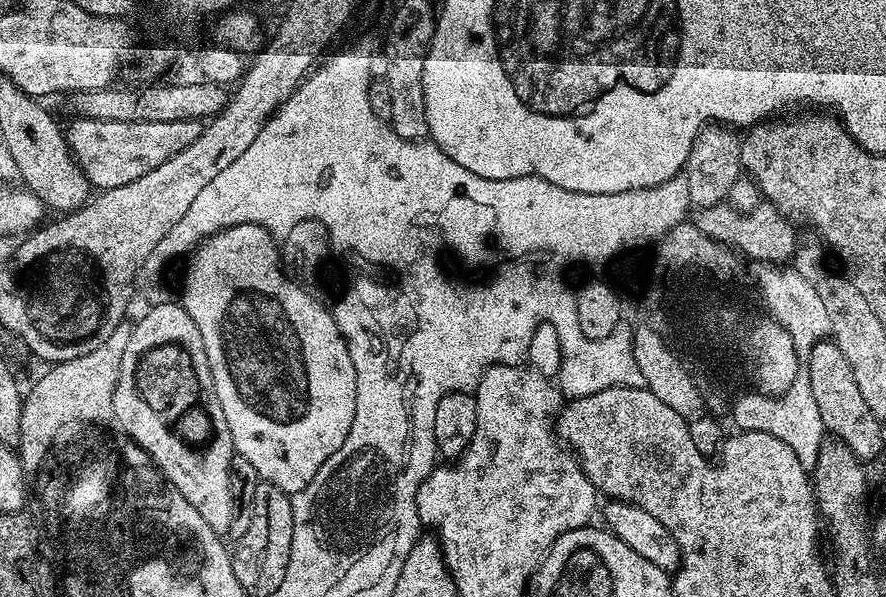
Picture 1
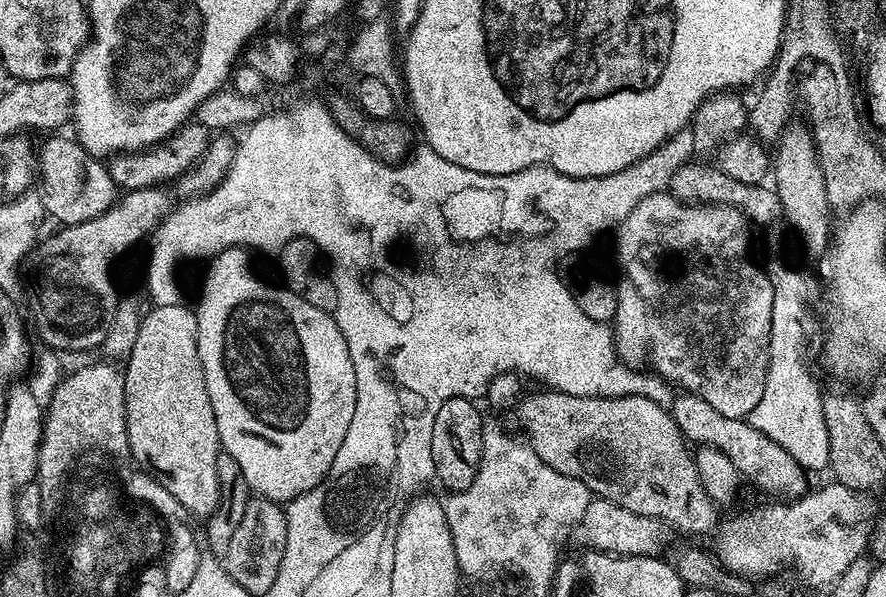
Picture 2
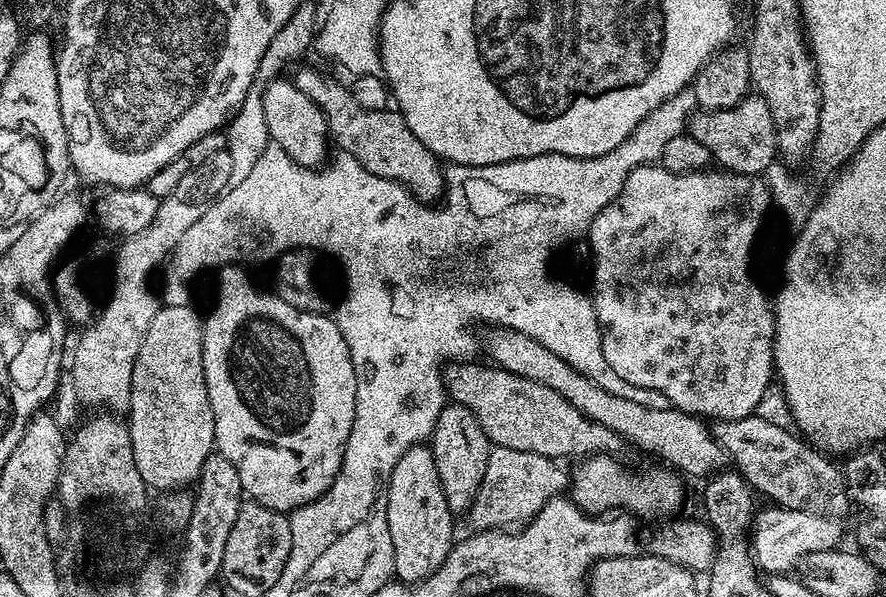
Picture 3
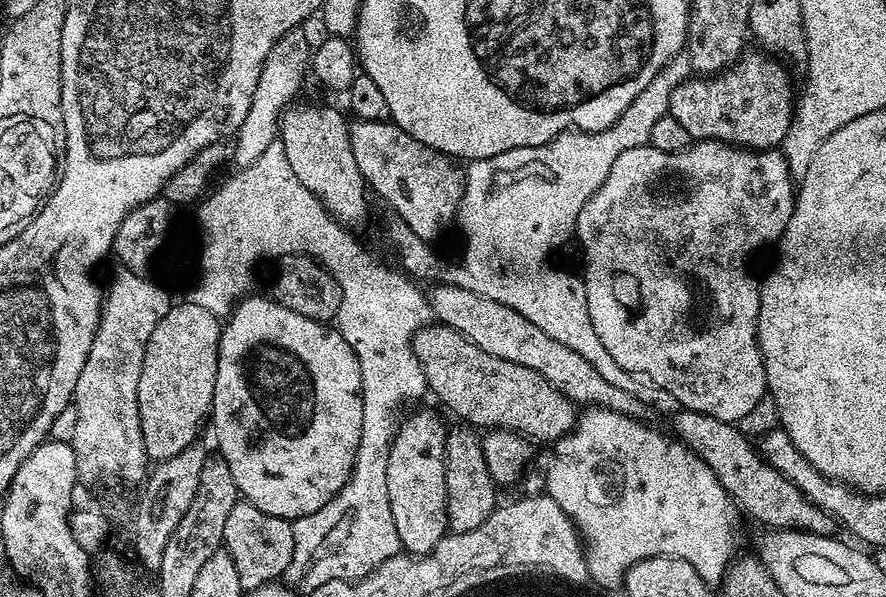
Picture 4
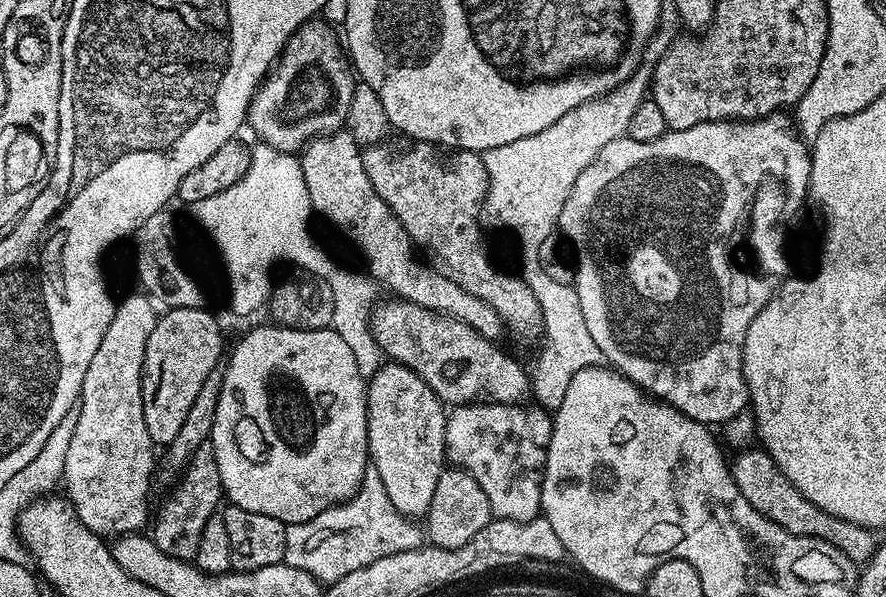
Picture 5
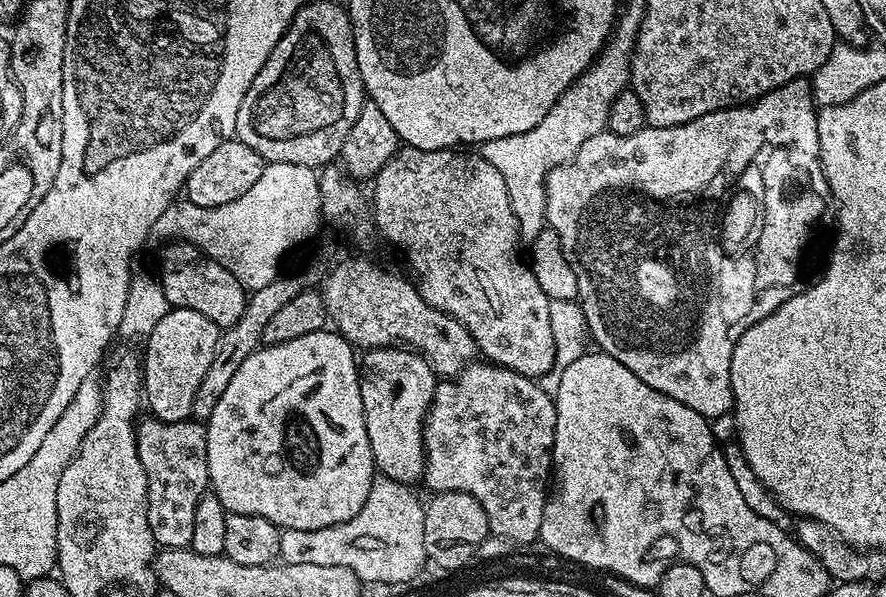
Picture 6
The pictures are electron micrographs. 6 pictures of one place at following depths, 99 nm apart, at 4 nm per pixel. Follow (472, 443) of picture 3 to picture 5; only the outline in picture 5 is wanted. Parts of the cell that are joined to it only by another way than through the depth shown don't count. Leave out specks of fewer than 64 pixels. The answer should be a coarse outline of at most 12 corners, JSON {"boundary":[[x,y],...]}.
{"boundary":[[445,467],[426,517],[433,548],[458,550],[493,520],[465,468]]}

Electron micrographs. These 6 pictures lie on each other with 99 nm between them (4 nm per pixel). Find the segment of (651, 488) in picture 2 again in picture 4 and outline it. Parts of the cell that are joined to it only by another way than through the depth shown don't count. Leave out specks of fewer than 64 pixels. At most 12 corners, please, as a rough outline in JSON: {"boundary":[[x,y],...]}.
{"boundary":[[445,324],[412,335],[465,425],[555,442],[578,412],[538,370]]}

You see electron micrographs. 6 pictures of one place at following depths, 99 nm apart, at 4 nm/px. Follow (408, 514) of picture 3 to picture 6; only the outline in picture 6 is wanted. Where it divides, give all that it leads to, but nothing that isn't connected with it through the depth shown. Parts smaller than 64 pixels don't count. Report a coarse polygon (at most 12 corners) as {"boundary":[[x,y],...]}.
{"boundary":[[367,349],[358,367],[377,473],[424,475],[438,377],[419,352]]}

